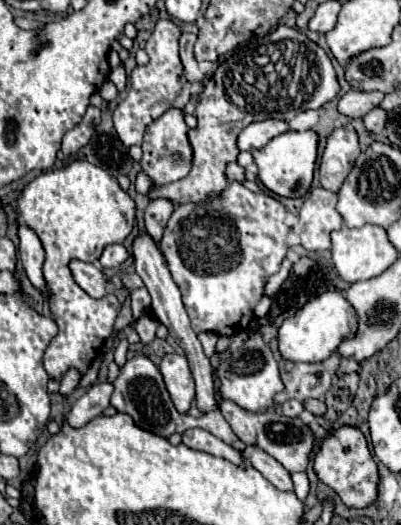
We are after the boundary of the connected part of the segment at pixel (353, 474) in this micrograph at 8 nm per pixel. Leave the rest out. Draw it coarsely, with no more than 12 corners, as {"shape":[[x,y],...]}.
{"shape":[[360,429],[328,433],[318,479],[346,505],[376,501],[378,469]]}

